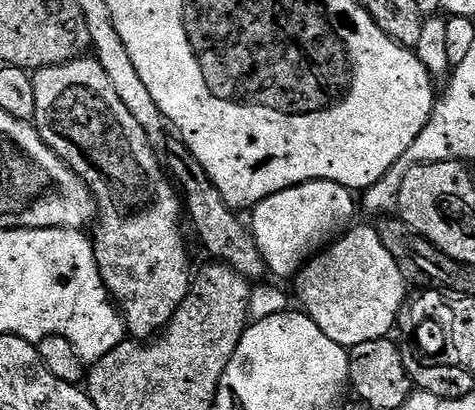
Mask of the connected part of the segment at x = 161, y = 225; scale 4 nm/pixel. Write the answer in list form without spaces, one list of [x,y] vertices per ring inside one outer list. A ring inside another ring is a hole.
[[[69,60],[56,66],[39,68],[33,73],[33,77],[36,114],[32,123],[38,131],[38,140],[45,147],[51,148],[81,178],[94,198],[96,227],[93,229],[95,232],[92,232],[92,243],[100,278],[110,292],[111,299],[118,305],[127,333],[140,341],[151,339],[166,327],[174,315],[175,307],[172,302],[175,305],[184,302],[192,287],[190,256],[186,253],[182,228],[178,225],[178,215],[181,217],[184,212],[179,193],[172,187],[160,163],[159,153],[158,156],[154,153],[157,152],[155,145],[140,140],[133,148],[132,144],[121,142],[120,134],[114,129],[111,119],[112,108],[106,104],[106,100],[115,100],[116,96],[110,96],[112,88],[106,88],[109,83],[108,74],[104,74],[104,66],[100,66],[98,60]]]

